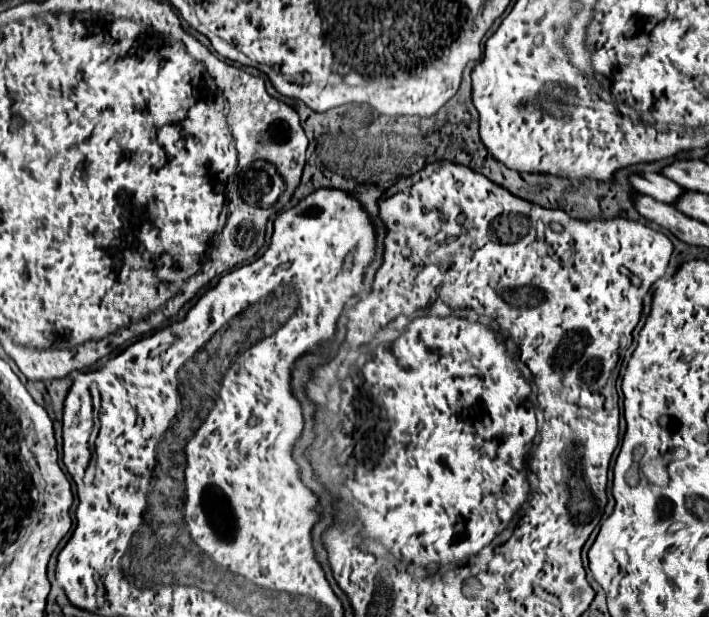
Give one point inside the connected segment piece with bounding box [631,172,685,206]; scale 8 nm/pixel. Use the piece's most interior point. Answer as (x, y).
(659, 187)

